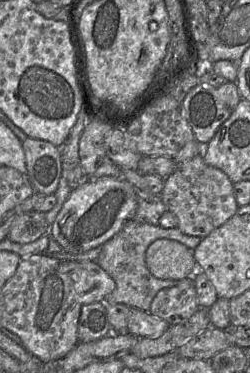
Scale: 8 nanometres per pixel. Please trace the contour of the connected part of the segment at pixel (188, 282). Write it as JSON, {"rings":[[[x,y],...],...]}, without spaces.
{"rings":[[[187,277],[174,287],[160,290],[149,312],[173,326],[187,321],[199,309],[194,277]]]}

